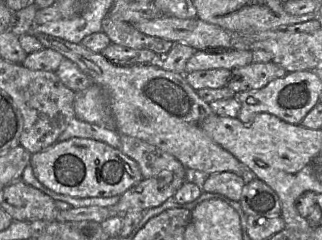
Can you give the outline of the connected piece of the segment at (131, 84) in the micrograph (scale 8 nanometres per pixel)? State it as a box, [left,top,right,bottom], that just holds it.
[30,31,256,183]

